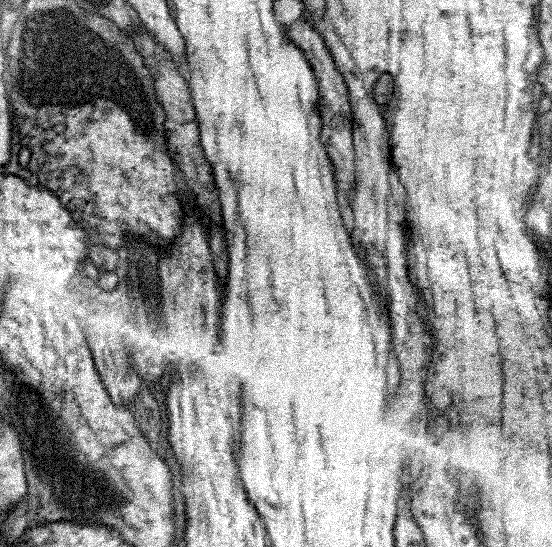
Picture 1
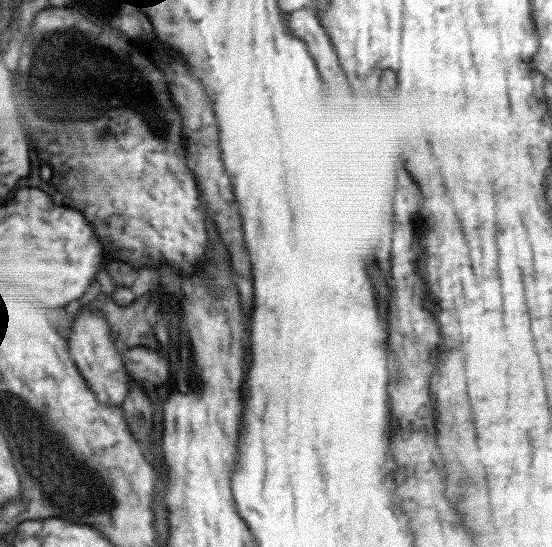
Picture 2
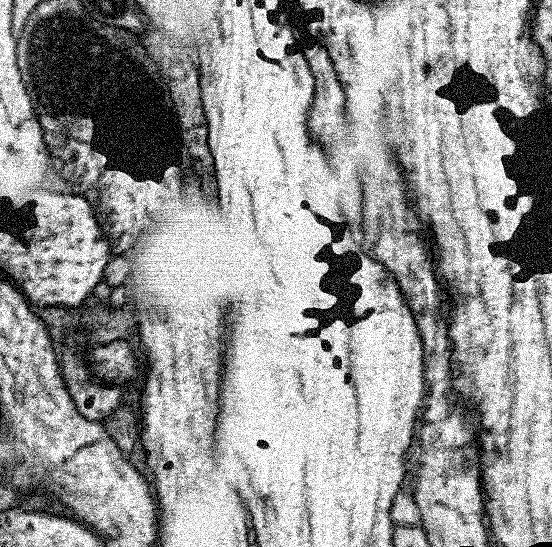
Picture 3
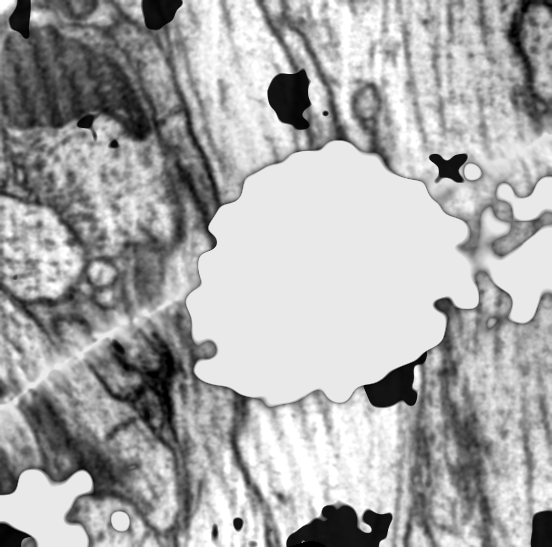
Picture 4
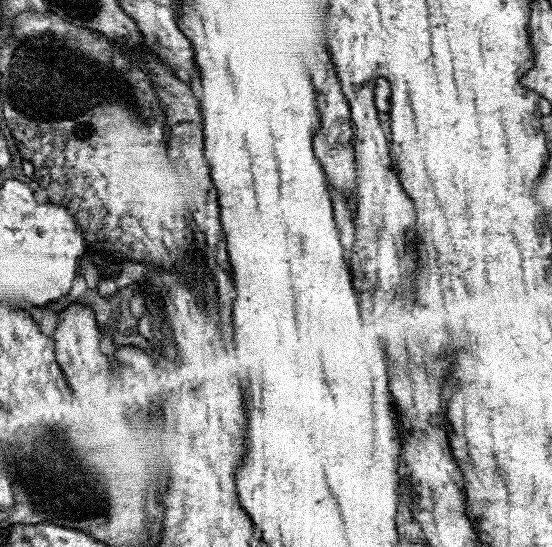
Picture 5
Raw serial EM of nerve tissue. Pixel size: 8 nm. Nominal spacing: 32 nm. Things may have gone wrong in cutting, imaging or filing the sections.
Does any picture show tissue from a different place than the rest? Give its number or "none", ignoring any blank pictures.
none

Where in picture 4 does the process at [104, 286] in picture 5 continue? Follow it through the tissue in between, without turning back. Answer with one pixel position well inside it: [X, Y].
[105, 298]

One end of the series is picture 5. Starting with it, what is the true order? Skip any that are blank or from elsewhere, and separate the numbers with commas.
5, 2, 1, 4, 3

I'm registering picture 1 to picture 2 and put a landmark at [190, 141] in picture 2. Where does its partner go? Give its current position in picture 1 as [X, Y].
[171, 133]

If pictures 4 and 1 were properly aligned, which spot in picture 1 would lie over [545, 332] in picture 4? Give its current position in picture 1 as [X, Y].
[524, 332]

